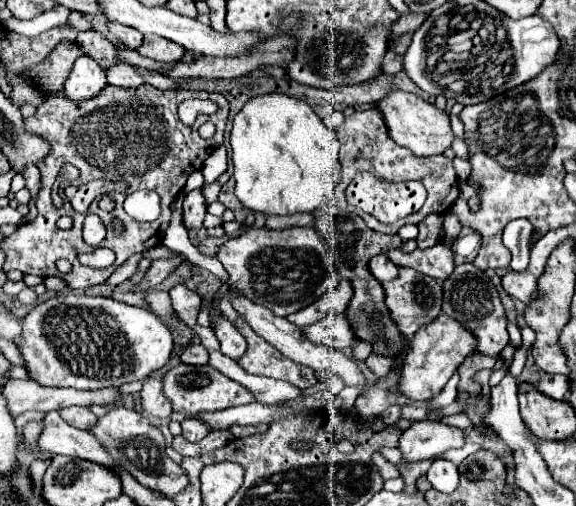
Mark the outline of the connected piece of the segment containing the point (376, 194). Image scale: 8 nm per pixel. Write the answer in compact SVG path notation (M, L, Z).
M366 171L364 173L358 173L354 177L354 181L346 189L346 201L352 207L362 209L362 211L374 215L376 219L380 219L384 223L394 223L400 217L406 217L412 211L418 211L424 205L424 199L426 199L426 189L424 189L424 185L420 181L386 183L386 181L380 181L376 175L366 173Z

